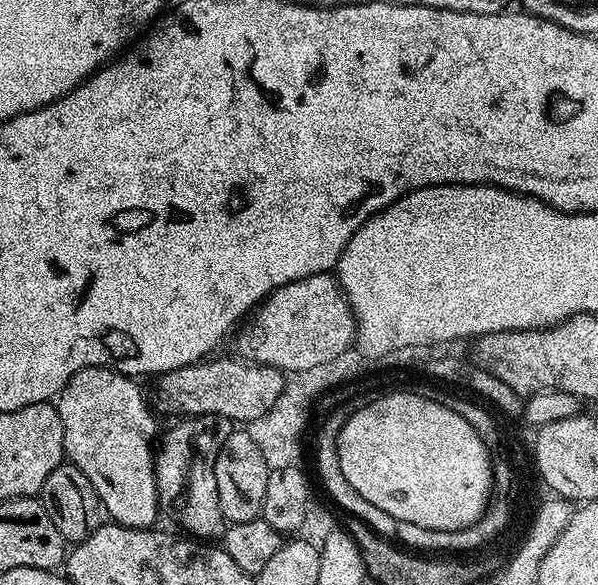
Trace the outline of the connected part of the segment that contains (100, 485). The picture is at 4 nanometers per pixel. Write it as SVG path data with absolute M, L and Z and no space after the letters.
M91 365L70 378L64 390L55 398L54 404L62 419L65 458L74 467L78 467L86 479L90 479L90 487L94 487L103 512L107 516L109 513L112 516L109 518L115 524L131 529L151 529L157 524L156 516L162 513L156 490L154 456L154 446L161 429L143 387L136 384L140 383L127 373L119 373L106 365Z

